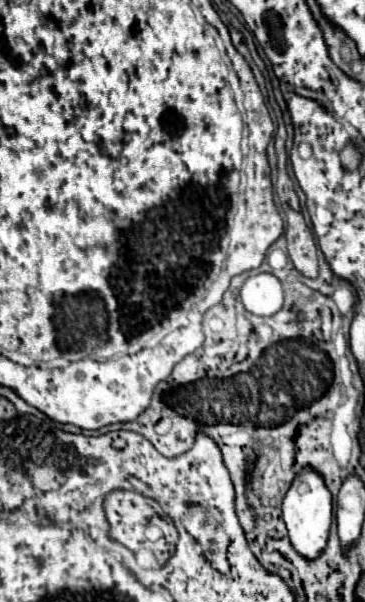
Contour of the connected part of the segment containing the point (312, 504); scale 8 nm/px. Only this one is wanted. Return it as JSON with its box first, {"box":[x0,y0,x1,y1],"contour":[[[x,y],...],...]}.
{"box":[283,469,333,561],"contour":[[[303,469],[293,479],[293,485],[283,499],[283,519],[285,519],[285,525],[287,525],[287,531],[289,531],[291,545],[295,547],[295,551],[301,557],[313,561],[325,551],[329,527],[331,527],[331,519],[333,519],[331,493],[327,491],[323,479],[313,469]]]}

